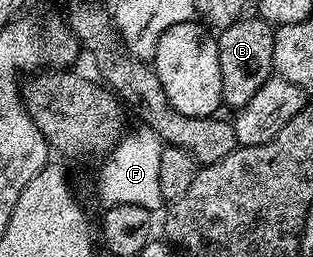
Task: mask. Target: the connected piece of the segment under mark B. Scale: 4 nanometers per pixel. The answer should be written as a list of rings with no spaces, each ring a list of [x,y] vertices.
[[[243,18],[217,33],[220,58],[220,86],[222,103],[230,110],[248,106],[248,102],[268,82],[274,72],[274,33],[269,22],[261,18]]]

